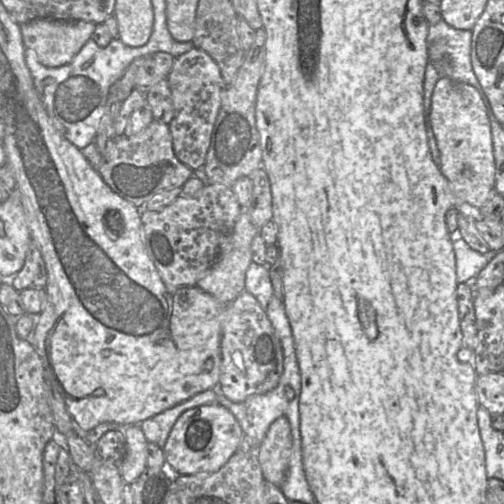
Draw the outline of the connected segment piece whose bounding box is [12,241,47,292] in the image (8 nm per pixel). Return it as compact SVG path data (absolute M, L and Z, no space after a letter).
M35 242L30 243L23 268L12 278L12 286L18 291L45 288L47 270L41 252Z

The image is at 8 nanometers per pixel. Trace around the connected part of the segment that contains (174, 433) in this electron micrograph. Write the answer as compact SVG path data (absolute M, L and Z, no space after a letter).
M216 403L190 408L179 416L163 447L166 467L174 475L216 472L239 450L243 435L238 420L225 406Z

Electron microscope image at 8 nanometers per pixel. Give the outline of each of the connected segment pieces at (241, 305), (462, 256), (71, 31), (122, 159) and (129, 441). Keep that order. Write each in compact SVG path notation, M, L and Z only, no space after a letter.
M243 291L225 306L221 353L222 371L219 382L228 399L242 402L251 395L266 393L278 385L284 370L281 341L266 311L247 291Z
M461 237L453 239L453 249L457 284L472 282L496 255L493 251L480 253L471 249Z
M34 19L20 25L25 48L32 49L39 62L50 68L72 61L92 37L96 24L83 20Z
M153 120L144 130L133 136L115 138L97 170L104 182L123 199L138 209L157 193L170 188L182 188L193 176L193 171L174 154L169 126Z
M131 425L124 431L126 455L120 467L125 483L133 483L147 467L148 440L139 425Z

